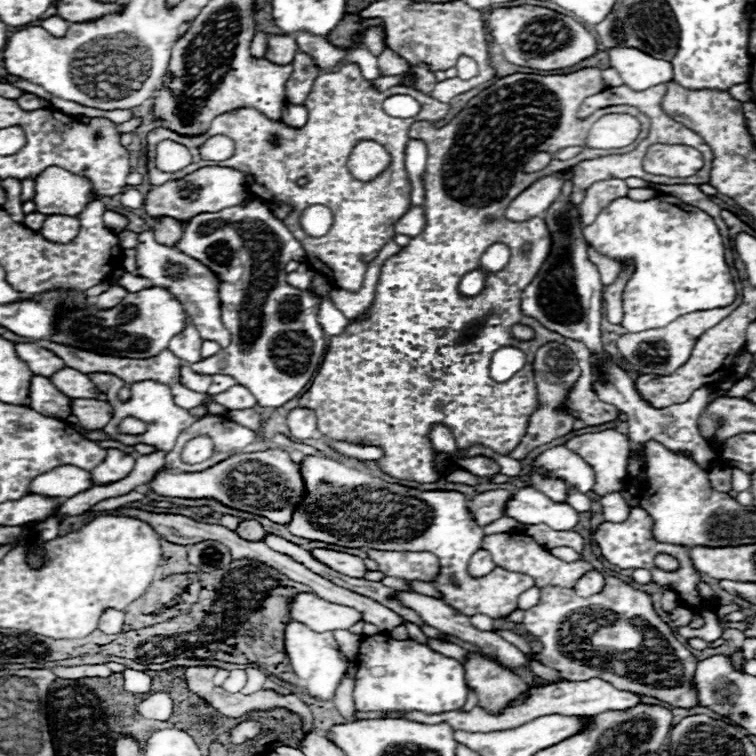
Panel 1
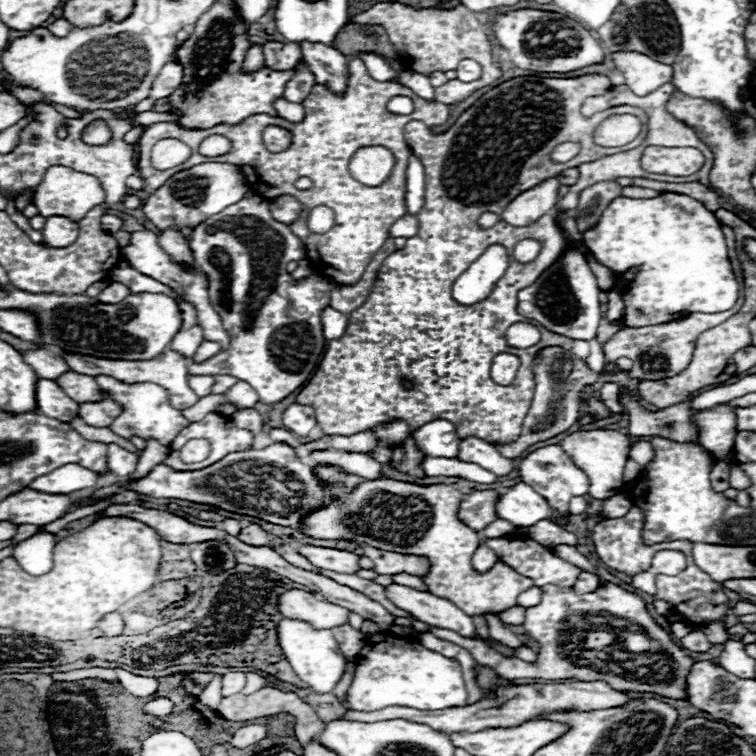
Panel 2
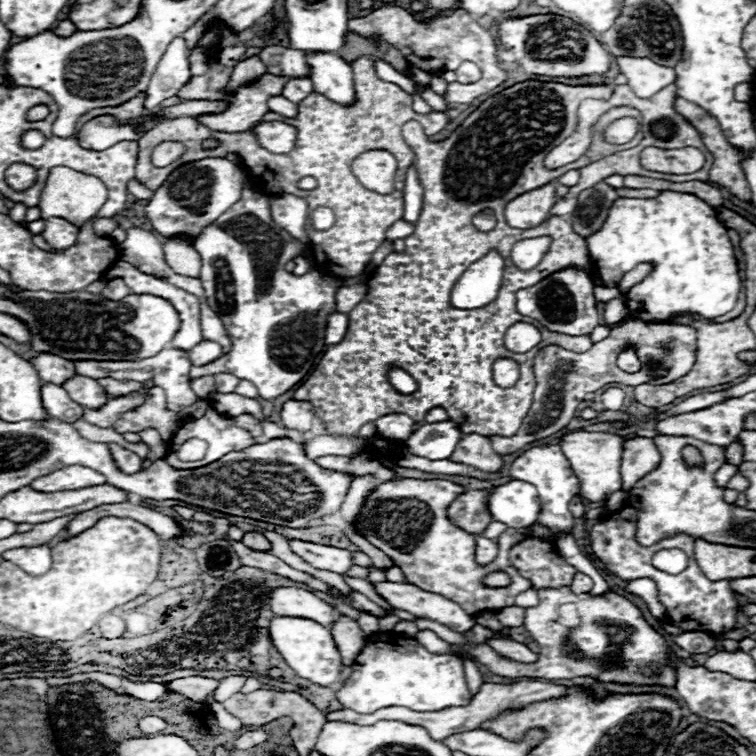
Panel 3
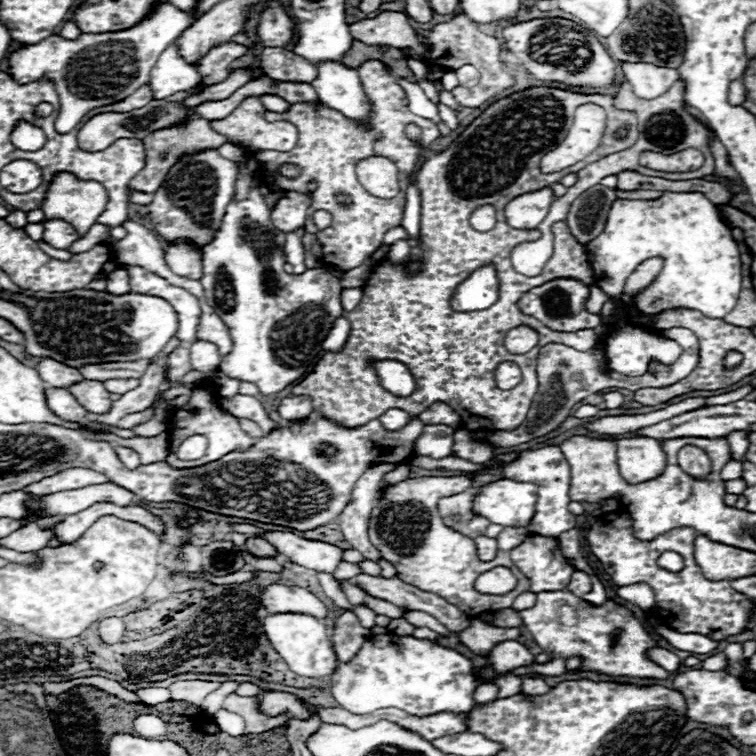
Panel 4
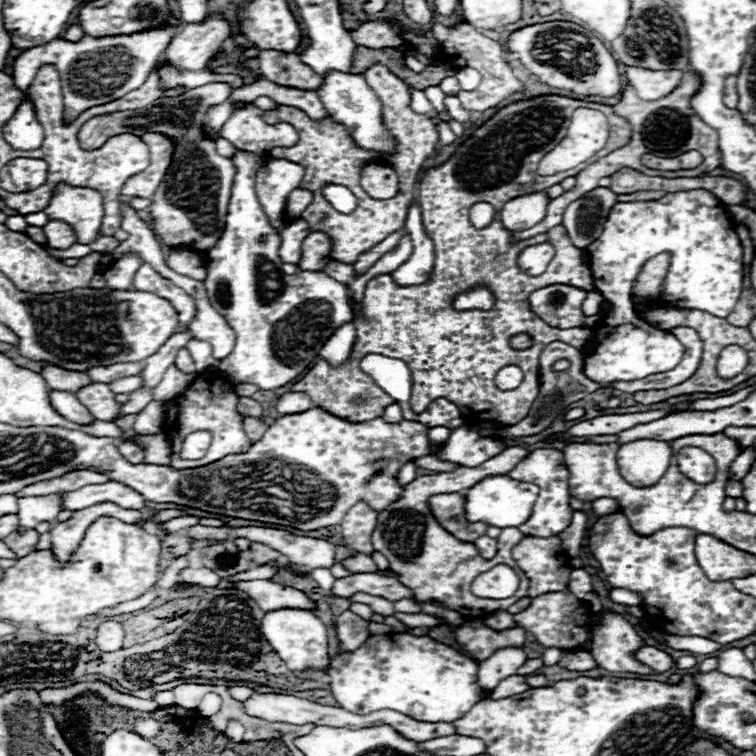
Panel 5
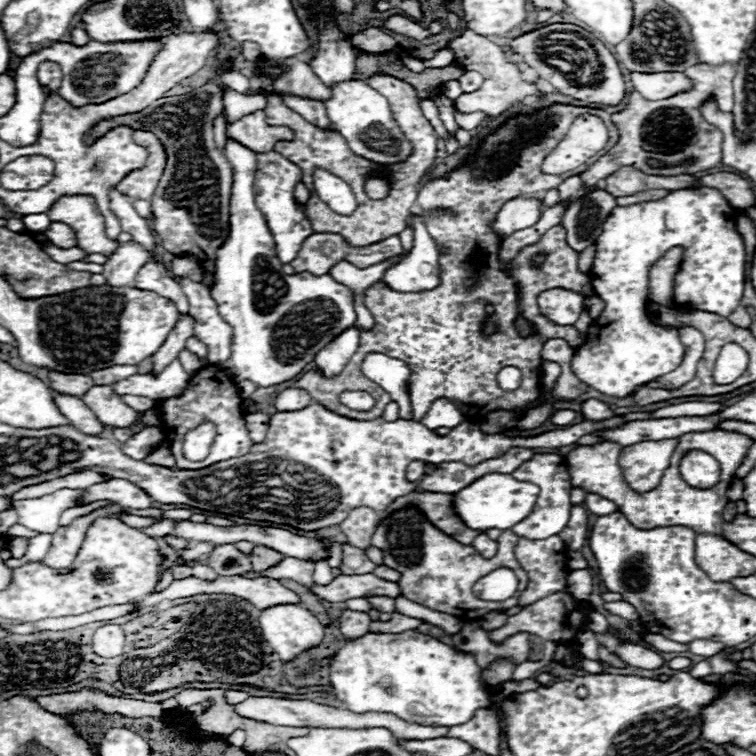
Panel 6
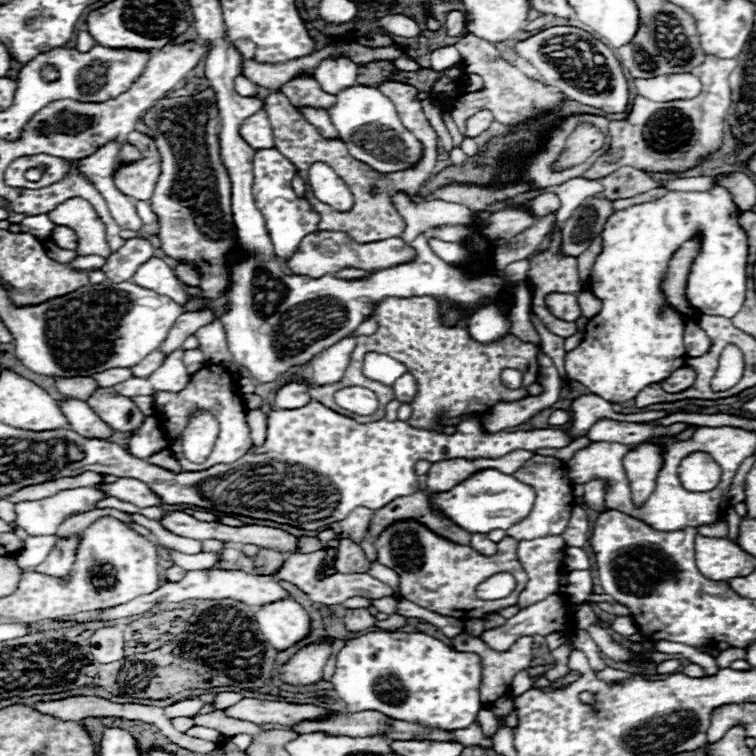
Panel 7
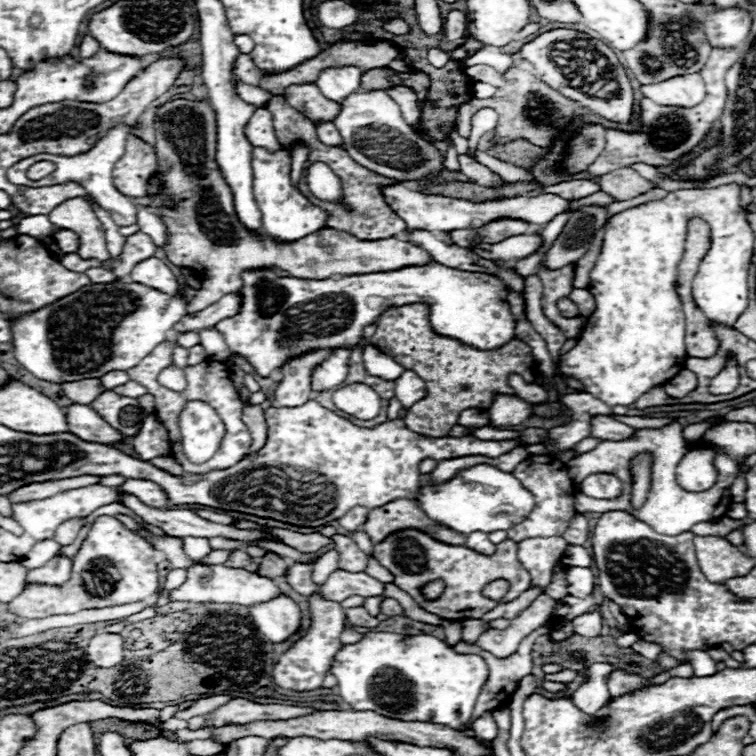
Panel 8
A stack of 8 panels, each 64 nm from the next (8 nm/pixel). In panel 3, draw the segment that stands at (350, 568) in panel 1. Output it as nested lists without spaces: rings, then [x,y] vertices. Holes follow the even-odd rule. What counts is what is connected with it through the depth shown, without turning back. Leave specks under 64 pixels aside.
[[[288,540],[290,548],[294,554],[304,558],[310,566],[344,574],[352,566],[352,552],[334,548],[334,546],[324,546],[324,544],[312,544],[312,542],[302,542],[302,540]]]

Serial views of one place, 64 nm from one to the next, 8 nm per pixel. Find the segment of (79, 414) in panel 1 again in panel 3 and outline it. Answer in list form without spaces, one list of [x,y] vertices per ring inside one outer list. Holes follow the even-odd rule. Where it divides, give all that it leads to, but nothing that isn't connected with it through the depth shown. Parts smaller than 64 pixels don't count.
[[[136,394],[136,396],[124,396],[124,398],[112,398],[108,400],[102,408],[84,408],[84,420],[88,424],[100,426],[100,428],[110,428],[124,412],[132,410],[134,406],[142,404],[144,396]]]

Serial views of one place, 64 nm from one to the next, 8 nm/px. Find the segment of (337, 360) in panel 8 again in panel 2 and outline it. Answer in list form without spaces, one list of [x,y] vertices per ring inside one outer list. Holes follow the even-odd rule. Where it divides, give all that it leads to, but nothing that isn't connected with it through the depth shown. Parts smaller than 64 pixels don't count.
[[[332,306],[324,308],[322,312],[322,328],[324,328],[324,338],[326,340],[336,340],[344,334],[348,326],[348,316],[342,312],[336,312]]]

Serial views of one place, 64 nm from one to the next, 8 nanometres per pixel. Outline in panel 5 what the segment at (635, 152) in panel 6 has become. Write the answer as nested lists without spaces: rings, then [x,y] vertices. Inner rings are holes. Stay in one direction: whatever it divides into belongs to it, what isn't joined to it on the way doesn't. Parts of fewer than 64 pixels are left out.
[[[684,72],[682,76],[682,82],[670,92],[670,96],[664,96],[660,100],[642,100],[636,96],[634,88],[630,84],[624,86],[624,90],[620,92],[620,98],[618,102],[614,104],[614,112],[618,116],[624,116],[630,120],[632,128],[634,128],[634,138],[630,140],[630,144],[614,150],[612,154],[600,158],[598,162],[590,164],[588,168],[584,168],[580,174],[576,174],[576,186],[568,192],[564,192],[564,196],[558,196],[556,200],[552,200],[548,204],[548,210],[546,210],[546,216],[540,224],[536,224],[534,228],[528,228],[528,230],[522,230],[522,232],[516,232],[514,236],[516,238],[532,238],[536,234],[544,234],[548,232],[550,228],[558,226],[562,222],[562,216],[564,216],[564,210],[570,202],[578,200],[580,196],[584,196],[584,192],[590,192],[598,186],[598,180],[604,178],[604,176],[612,176],[614,172],[622,170],[622,168],[632,168],[632,170],[638,170],[642,174],[650,174],[652,170],[650,168],[644,168],[644,164],[640,162],[642,154],[654,154],[654,156],[662,156],[662,158],[672,158],[672,156],[678,156],[678,154],[684,154],[688,150],[698,150],[702,156],[704,156],[704,162],[694,168],[694,170],[678,170],[678,172],[658,172],[660,176],[664,178],[686,178],[686,176],[700,176],[700,174],[706,174],[706,172],[712,172],[714,168],[720,166],[720,160],[722,160],[722,154],[718,150],[718,134],[700,120],[700,116],[696,116],[696,112],[690,108],[690,98],[692,94],[696,92],[698,88],[698,78],[692,74],[692,72]],[[736,76],[726,78],[726,90],[724,90],[724,100],[728,108],[736,108],[738,104],[738,90],[736,90]]]

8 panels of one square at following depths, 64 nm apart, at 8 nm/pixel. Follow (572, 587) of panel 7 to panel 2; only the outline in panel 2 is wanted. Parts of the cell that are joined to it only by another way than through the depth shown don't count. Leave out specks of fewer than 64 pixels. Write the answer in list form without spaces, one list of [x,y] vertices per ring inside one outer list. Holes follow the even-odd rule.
[[[582,572],[576,580],[576,586],[574,586],[574,592],[576,594],[588,594],[588,592],[596,592],[600,586],[600,578],[596,574],[590,574],[590,572]]]

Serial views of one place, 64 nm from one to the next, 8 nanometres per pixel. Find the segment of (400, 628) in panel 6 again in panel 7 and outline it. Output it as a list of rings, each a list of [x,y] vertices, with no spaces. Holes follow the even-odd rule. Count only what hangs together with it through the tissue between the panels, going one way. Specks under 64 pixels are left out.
[[[396,614],[396,616],[390,616],[388,620],[376,620],[374,626],[382,628],[382,630],[398,630],[398,628],[402,628],[402,626],[406,626],[406,624],[408,624],[406,618],[400,616],[400,614]]]

